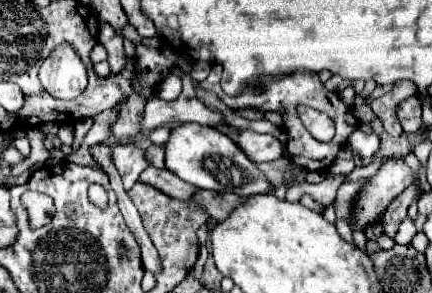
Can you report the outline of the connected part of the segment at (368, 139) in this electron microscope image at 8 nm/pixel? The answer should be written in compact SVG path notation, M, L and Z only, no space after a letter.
M359 128L349 136L347 140L347 146L355 152L359 152L361 158L371 158L377 148L379 148L379 138L377 134L363 134Z

